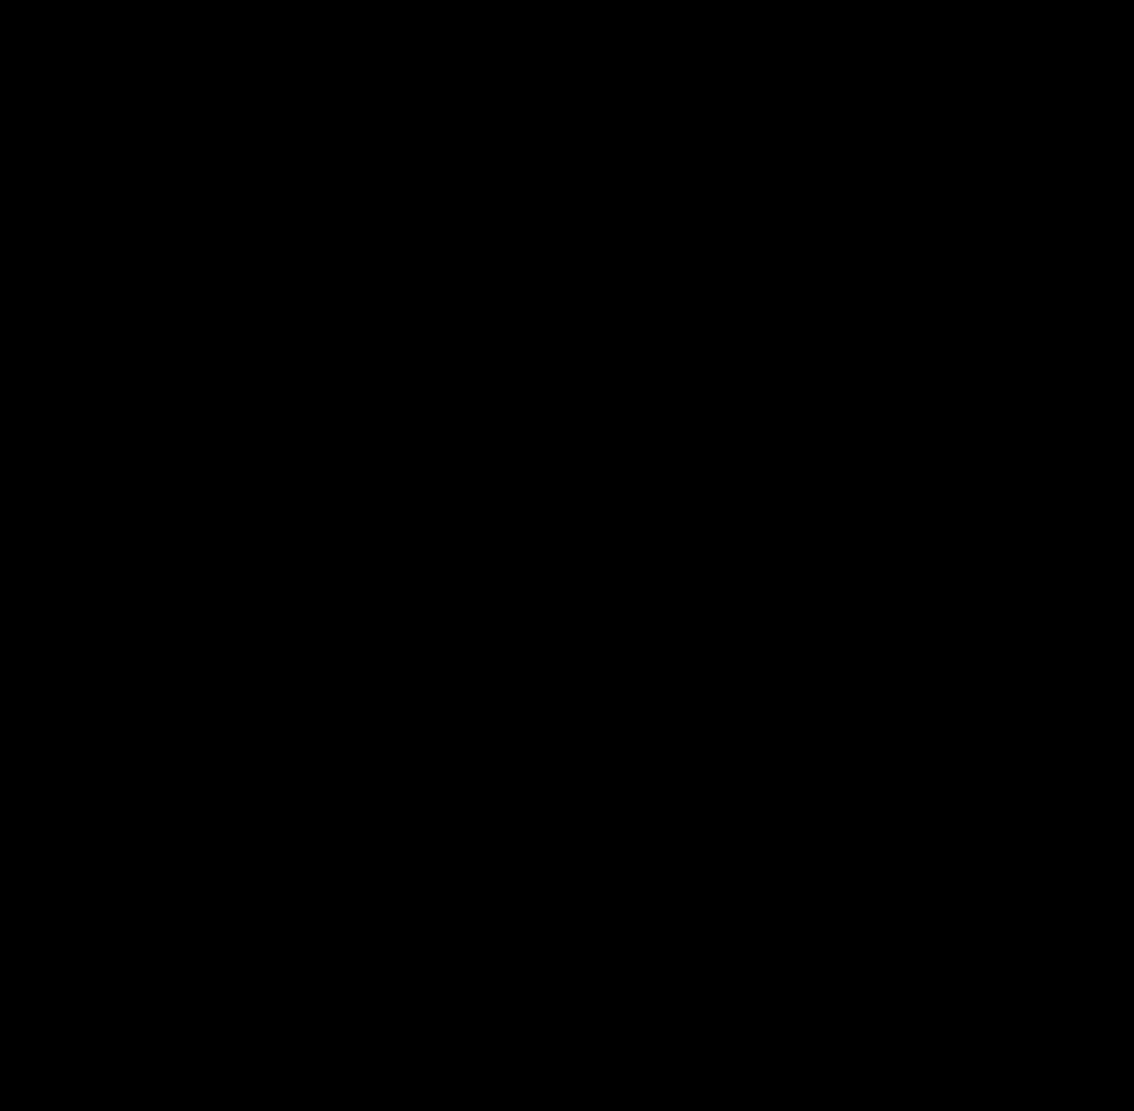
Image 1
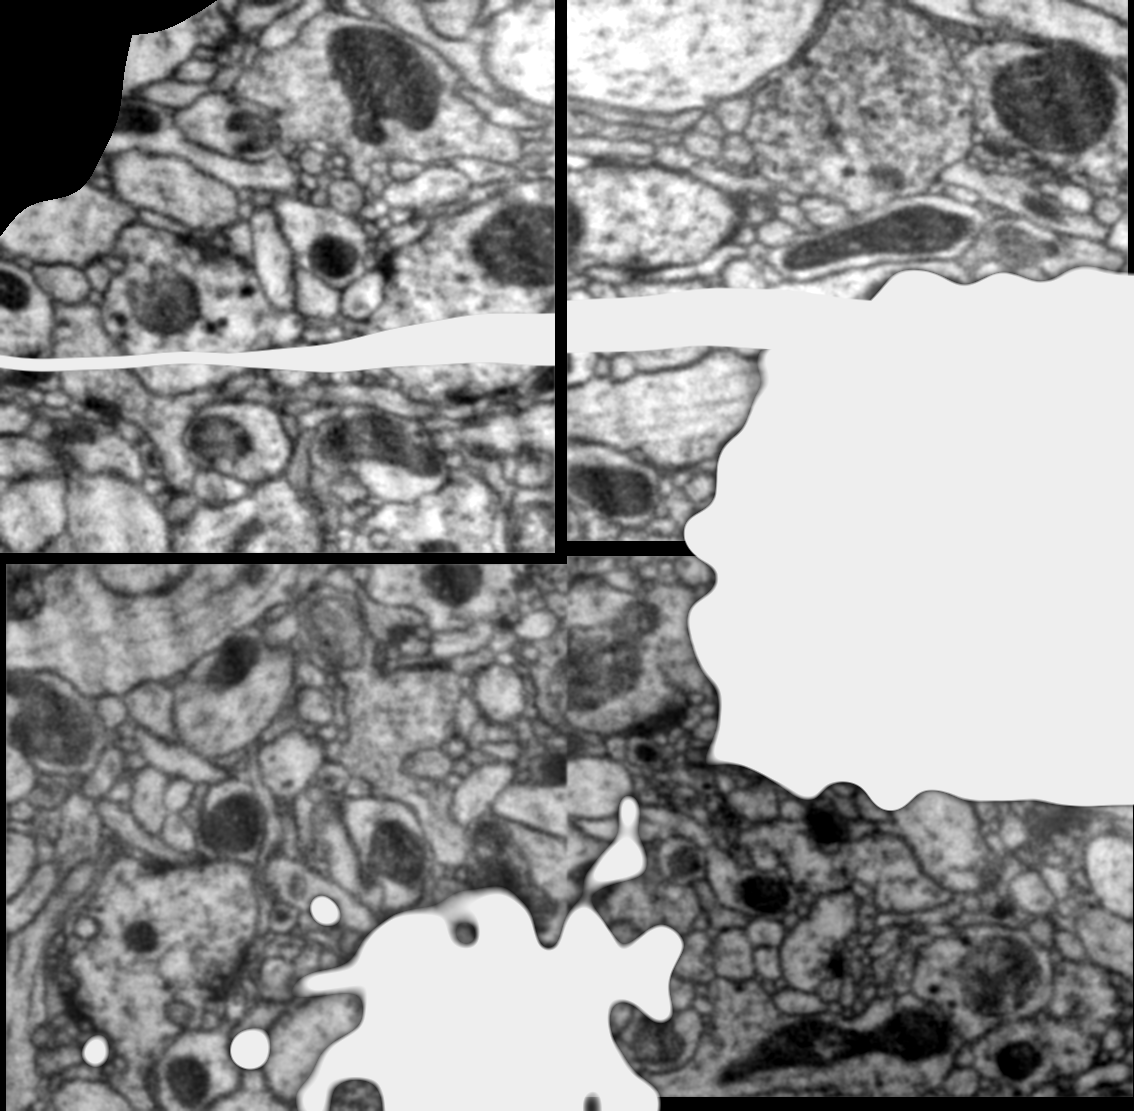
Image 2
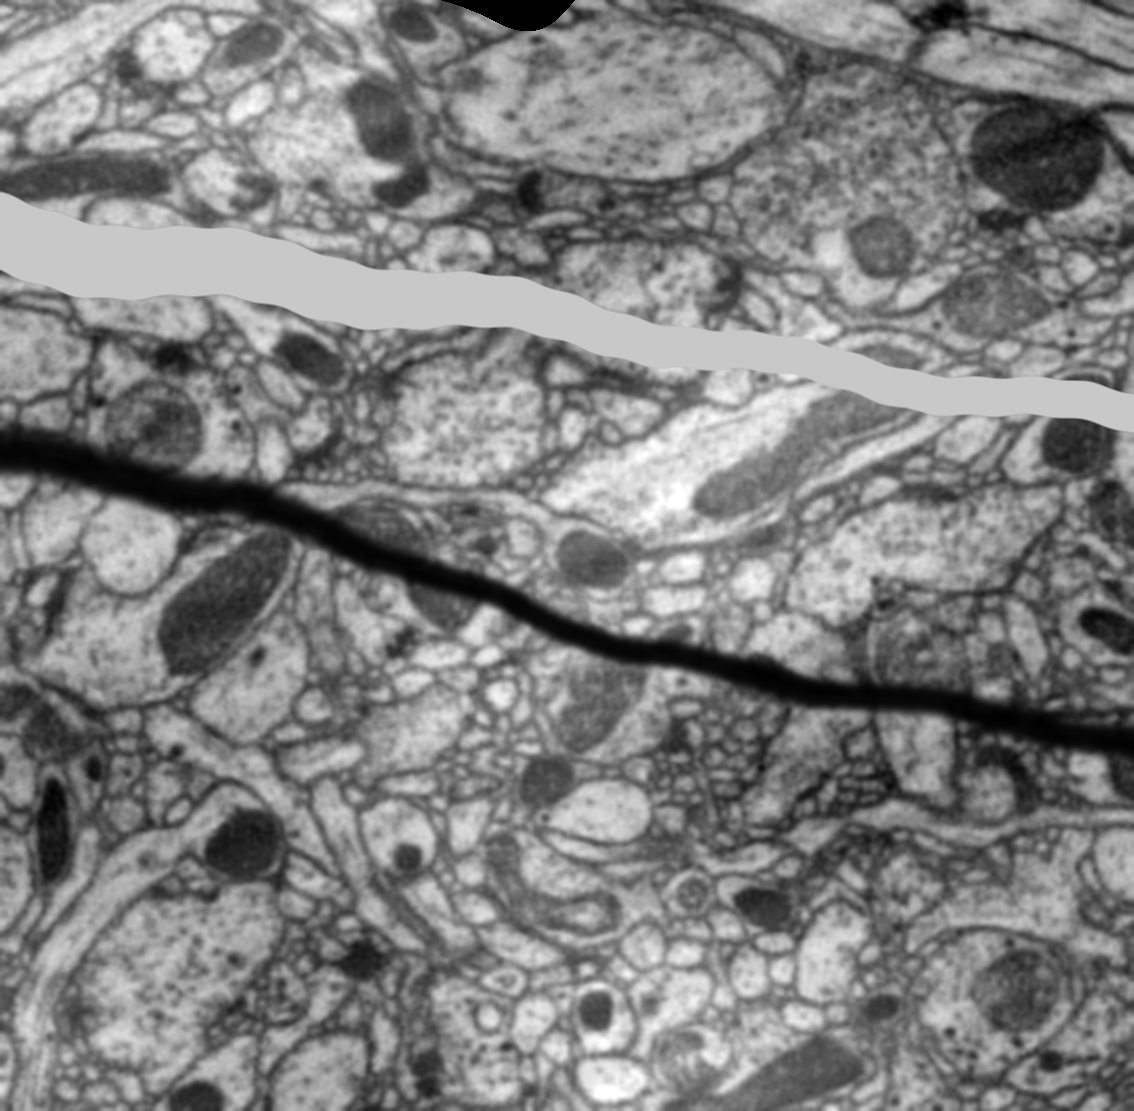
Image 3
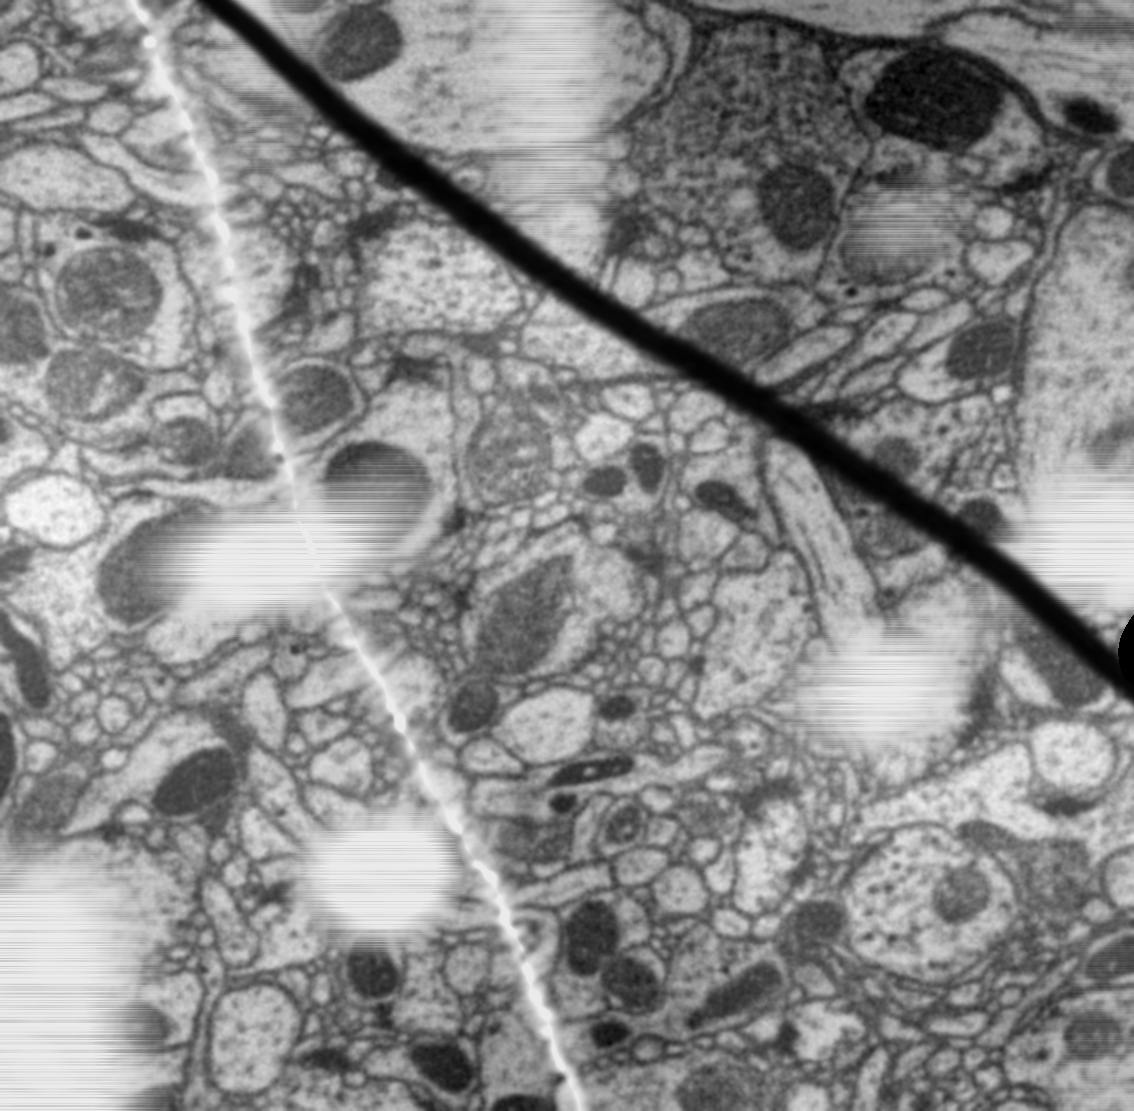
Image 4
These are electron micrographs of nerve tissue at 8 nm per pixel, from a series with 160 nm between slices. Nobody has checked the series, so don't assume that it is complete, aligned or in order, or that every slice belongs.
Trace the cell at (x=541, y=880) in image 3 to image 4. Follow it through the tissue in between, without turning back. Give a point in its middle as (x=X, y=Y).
(x=495, y=844)

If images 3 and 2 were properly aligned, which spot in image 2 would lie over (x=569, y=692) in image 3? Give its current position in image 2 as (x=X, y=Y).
(x=565, y=688)

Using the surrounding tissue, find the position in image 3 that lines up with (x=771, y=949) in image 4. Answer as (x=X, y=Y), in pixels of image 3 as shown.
(x=830, y=1036)

